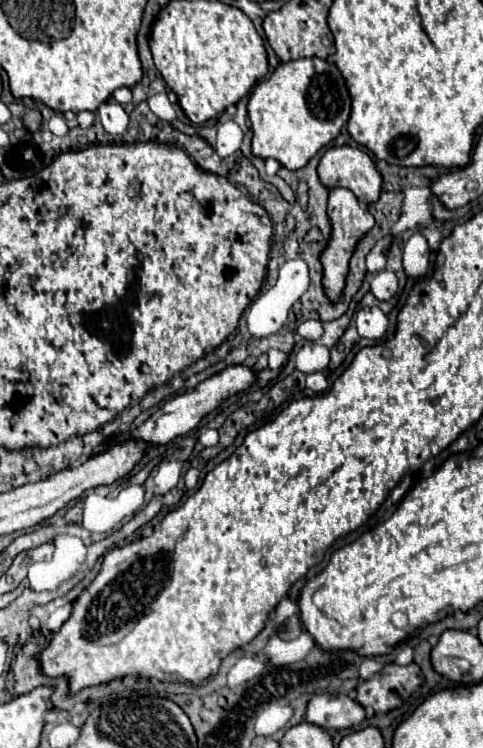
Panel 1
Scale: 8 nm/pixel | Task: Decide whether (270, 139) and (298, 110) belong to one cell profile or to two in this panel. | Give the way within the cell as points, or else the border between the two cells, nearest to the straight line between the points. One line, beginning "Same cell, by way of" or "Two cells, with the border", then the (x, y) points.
Same cell, by way of (284, 119)

